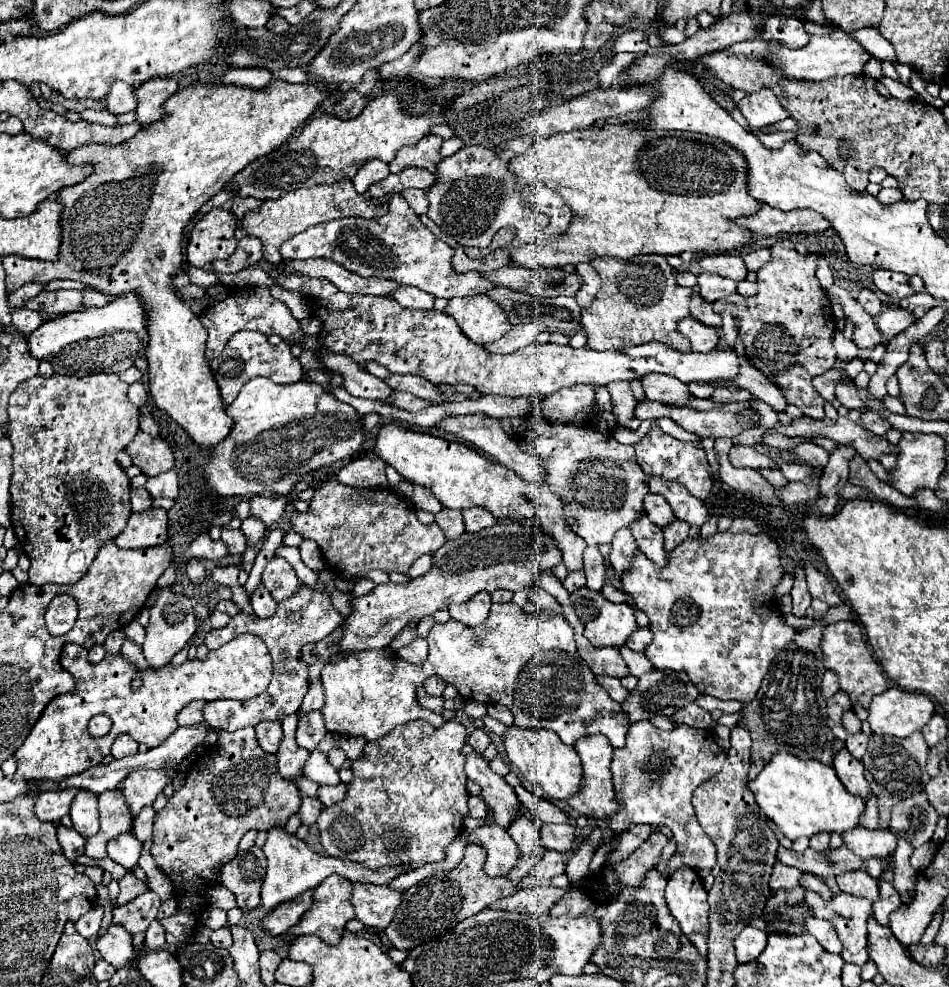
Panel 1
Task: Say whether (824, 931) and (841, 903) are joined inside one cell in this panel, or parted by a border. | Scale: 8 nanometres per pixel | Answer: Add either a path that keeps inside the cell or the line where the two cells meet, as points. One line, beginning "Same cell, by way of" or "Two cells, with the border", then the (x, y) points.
Two cells, with the border (813, 915), (816, 918), (829, 920), (836, 927), (840, 940), (842, 940), (844, 945), (844, 949), (840, 954)

